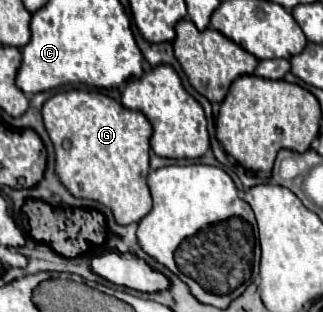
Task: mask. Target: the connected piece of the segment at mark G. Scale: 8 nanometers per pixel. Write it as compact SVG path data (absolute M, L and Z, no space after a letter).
M72 88L66 92L56 92L52 98L48 98L44 102L42 116L56 150L56 174L60 182L72 192L72 196L102 202L114 212L118 224L138 222L152 210L152 196L146 184L146 176L150 172L148 154L150 154L152 126L142 112L128 110L102 92Z

